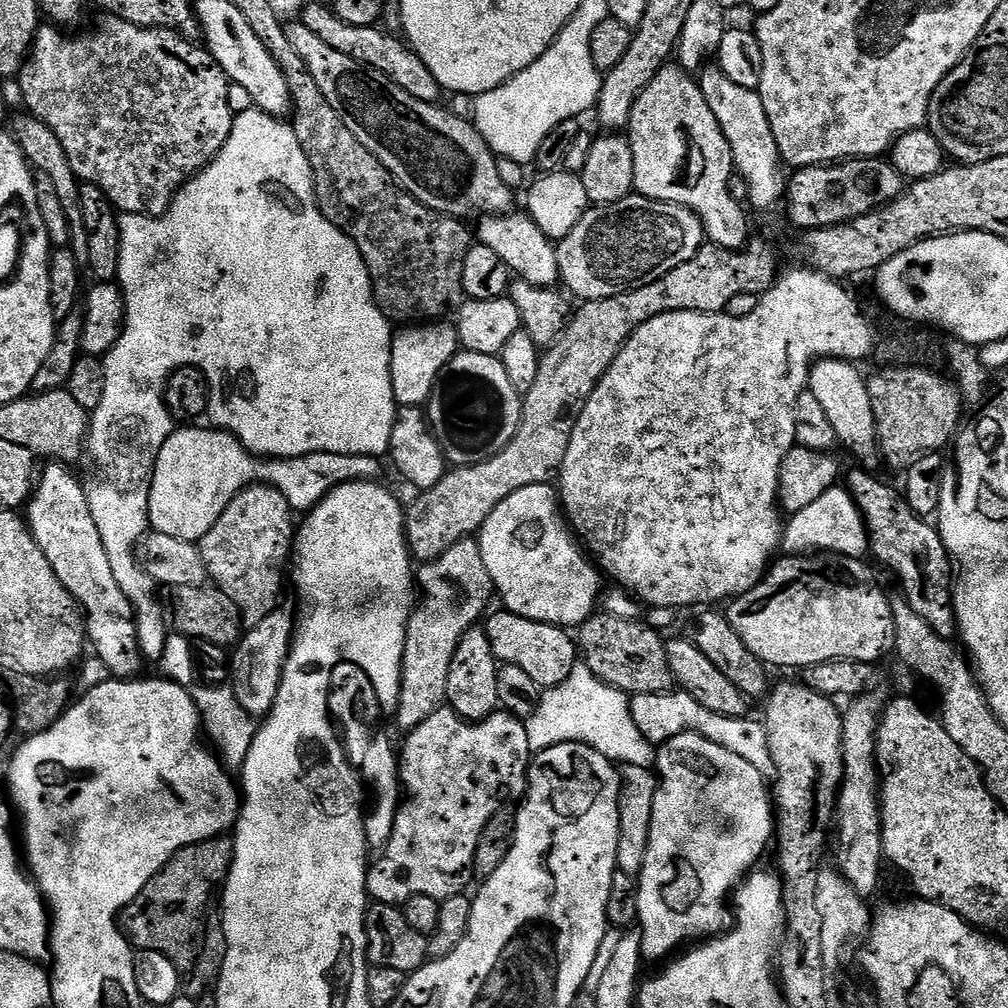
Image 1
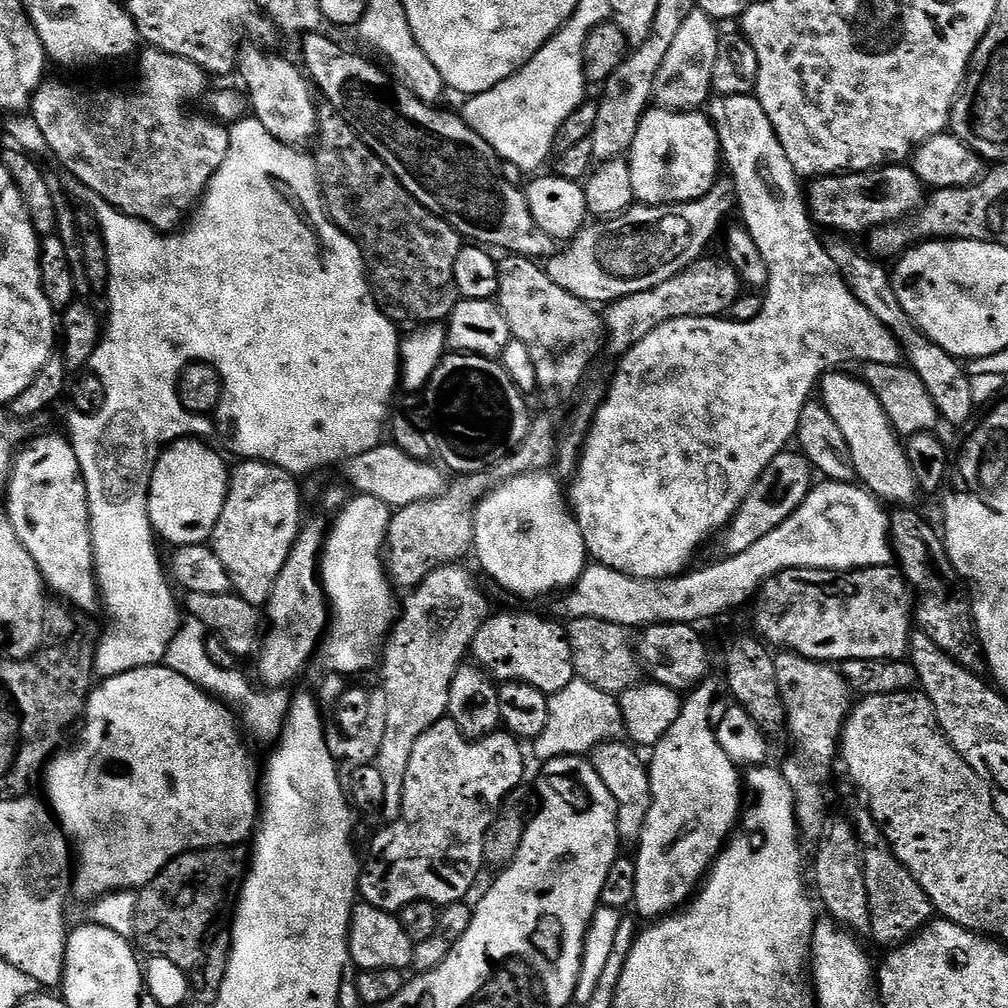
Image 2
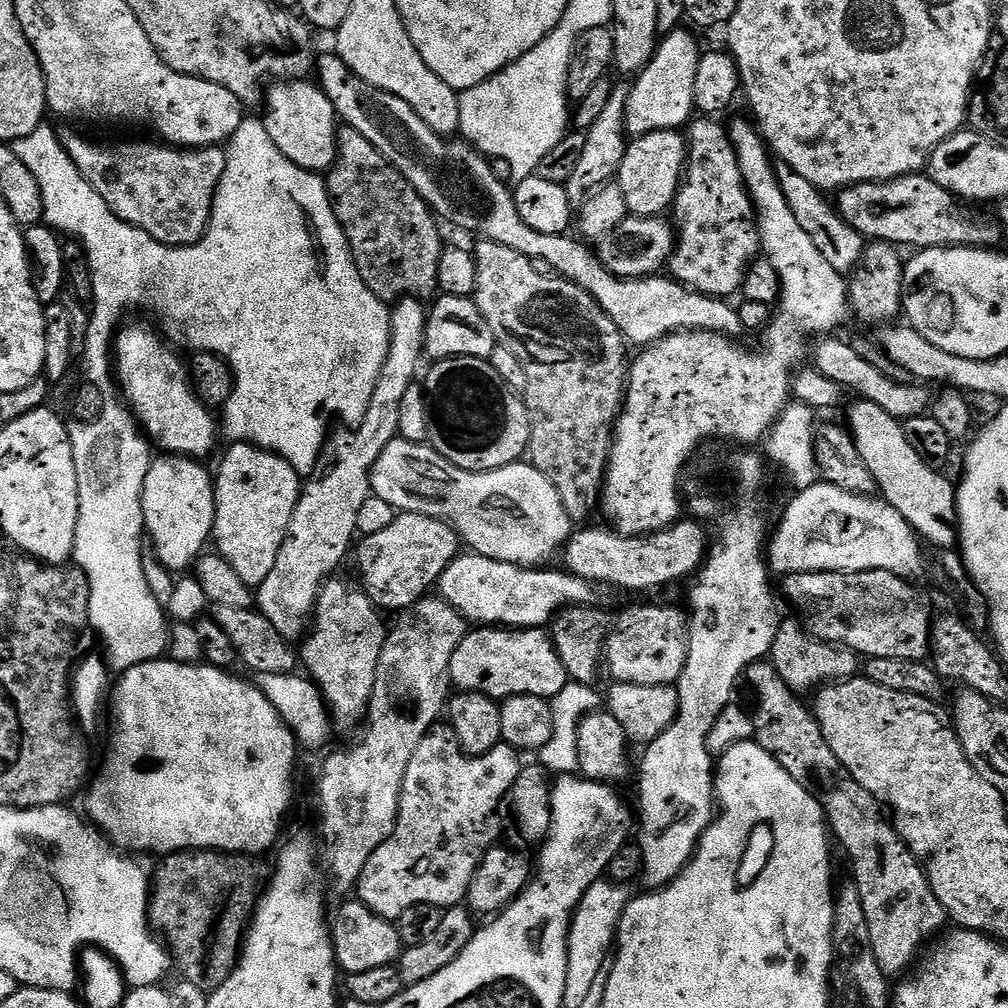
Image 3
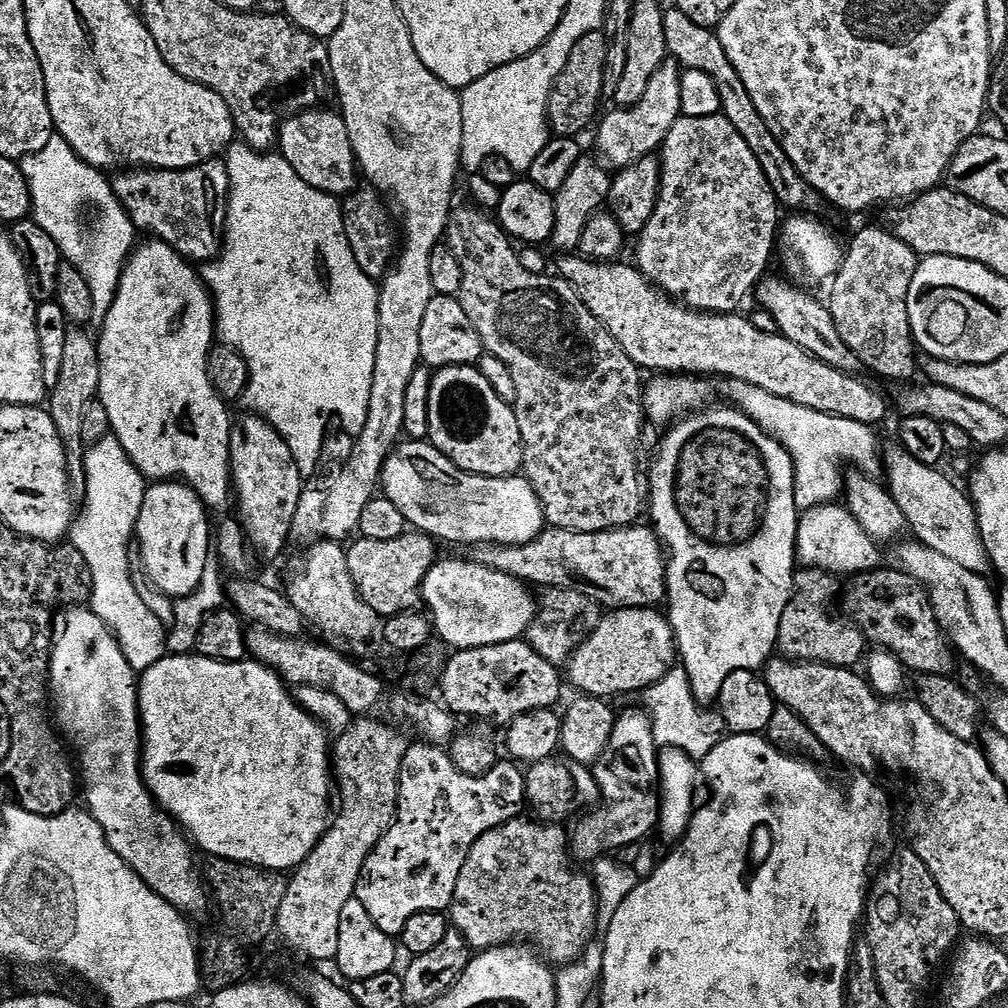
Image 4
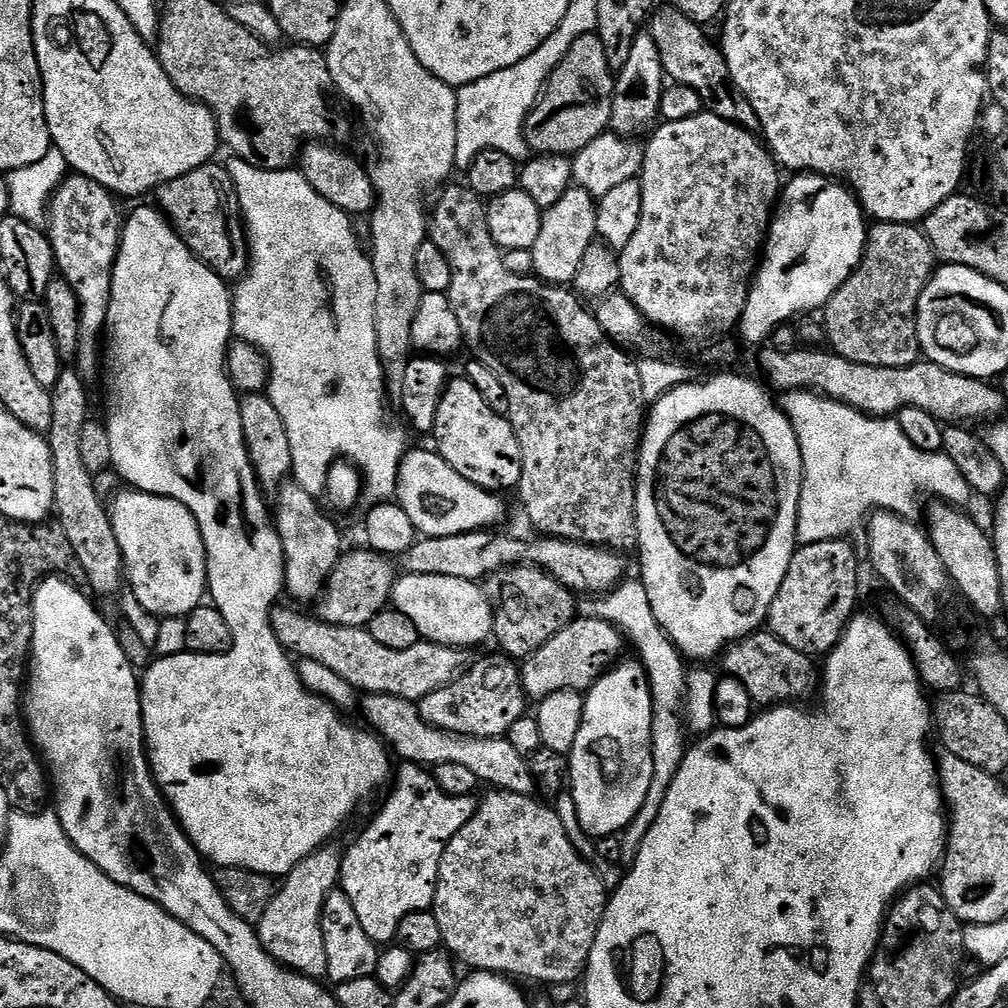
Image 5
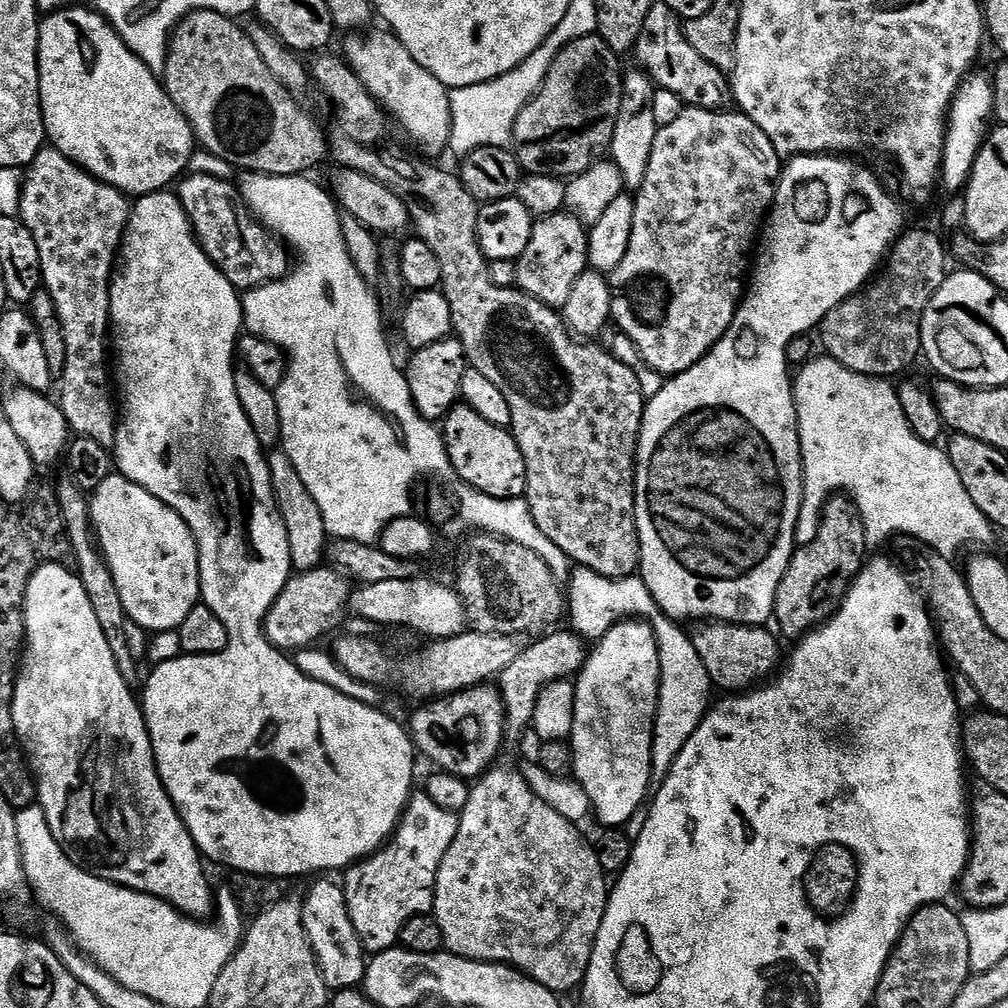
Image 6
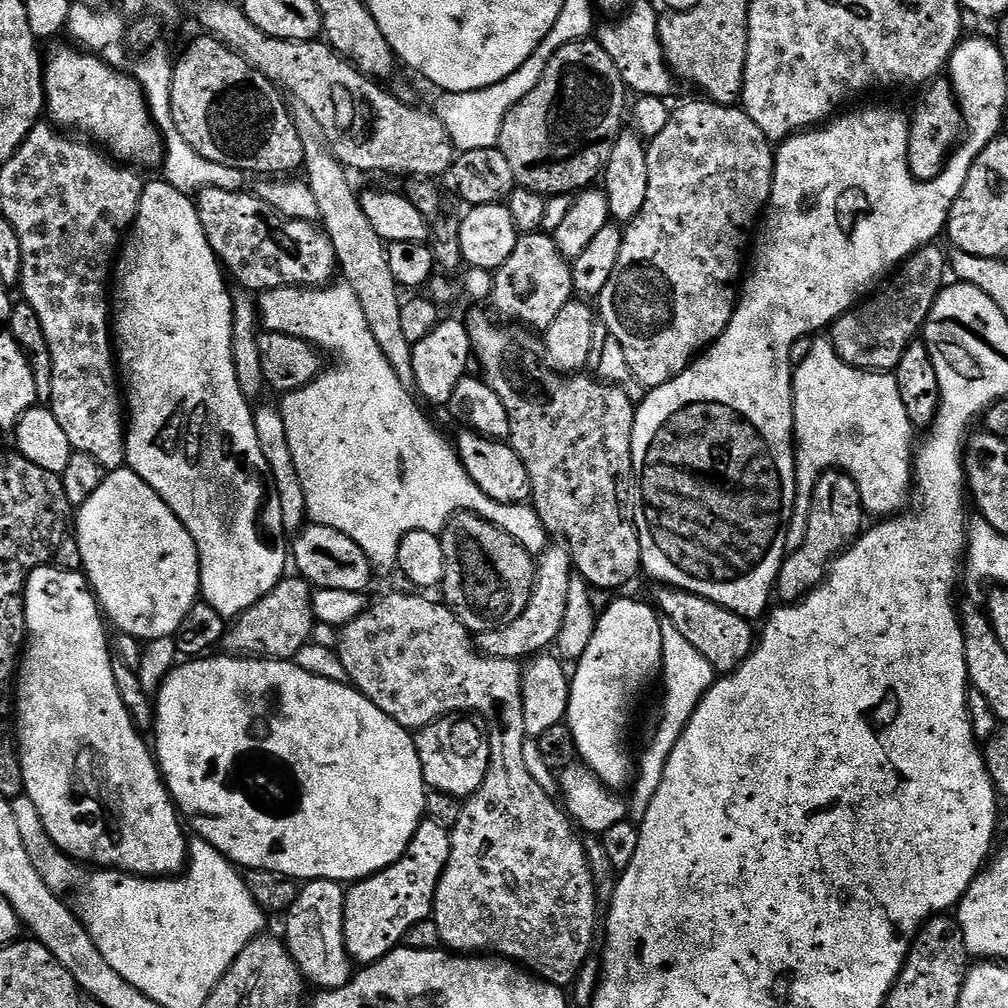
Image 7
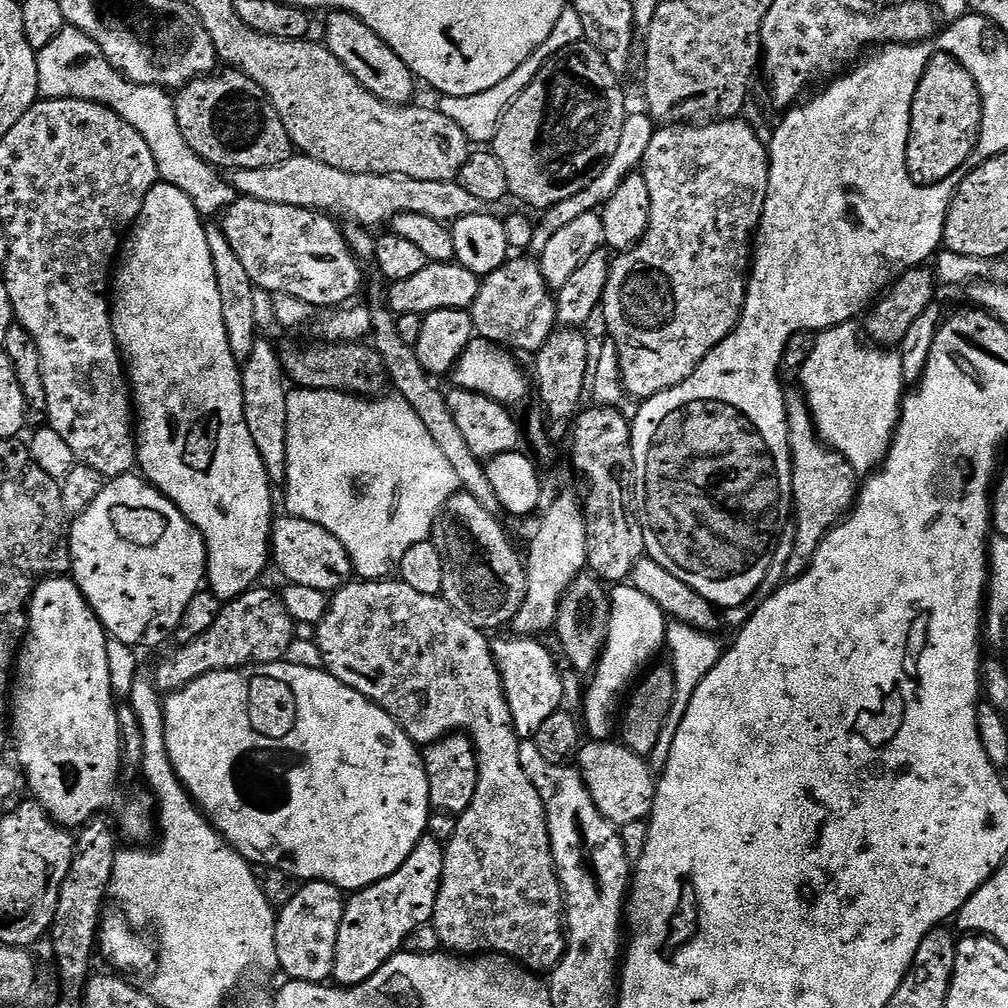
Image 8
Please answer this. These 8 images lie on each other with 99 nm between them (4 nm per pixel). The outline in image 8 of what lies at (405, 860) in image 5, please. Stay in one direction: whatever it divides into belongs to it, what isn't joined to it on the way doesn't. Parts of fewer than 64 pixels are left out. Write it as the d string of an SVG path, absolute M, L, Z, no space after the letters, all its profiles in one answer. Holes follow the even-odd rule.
M426 834L416 843L414 850L406 858L406 862L402 862L402 866L394 874L382 878L377 884L363 888L361 892L353 892L347 897L342 926L338 930L336 961L332 971L332 980L337 985L354 988L357 984L369 980L390 957L397 955L403 949L410 930L431 921L444 869L444 850L445 845L441 841Z

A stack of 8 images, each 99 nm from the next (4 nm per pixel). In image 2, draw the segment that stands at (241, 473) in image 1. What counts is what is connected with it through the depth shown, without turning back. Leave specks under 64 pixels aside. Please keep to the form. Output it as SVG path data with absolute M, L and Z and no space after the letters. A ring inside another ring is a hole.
M173 439L171 443L167 445L161 451L158 462L154 466L154 474L152 475L152 481L150 482L150 490L148 491L148 513L150 514L150 522L152 523L153 533L161 541L164 540L168 543L168 546L190 546L191 544L208 544L212 539L212 531L214 526L218 526L218 514L222 514L222 506L226 502L226 494L228 493L228 477L230 475L229 465L224 465L224 460L215 452L212 448L207 448L200 440L176 440ZM391 442L381 443L379 448L351 456L349 460L343 461L343 468L344 476L349 480L347 483L353 489L356 487L357 493L378 498L393 510L405 508L414 502L433 500L441 496L446 487L445 473L439 467L436 469L432 462L410 458Z

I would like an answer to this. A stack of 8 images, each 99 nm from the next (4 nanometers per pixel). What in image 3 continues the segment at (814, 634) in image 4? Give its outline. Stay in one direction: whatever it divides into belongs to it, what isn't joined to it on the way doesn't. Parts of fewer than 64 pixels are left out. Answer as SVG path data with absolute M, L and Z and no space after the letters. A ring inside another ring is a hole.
M781 619L780 629L776 632L770 653L770 662L774 670L782 674L782 682L786 682L786 686L790 686L792 692L812 694L829 684L851 680L861 671L862 660L857 653L839 644L828 644L819 640L799 619L796 620Z

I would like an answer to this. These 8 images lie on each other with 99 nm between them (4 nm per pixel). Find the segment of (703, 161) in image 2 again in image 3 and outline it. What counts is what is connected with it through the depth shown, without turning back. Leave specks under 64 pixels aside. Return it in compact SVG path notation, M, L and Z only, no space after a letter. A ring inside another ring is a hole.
M679 131L651 132L633 139L622 158L618 186L633 217L663 217L675 205L688 158L685 137Z

